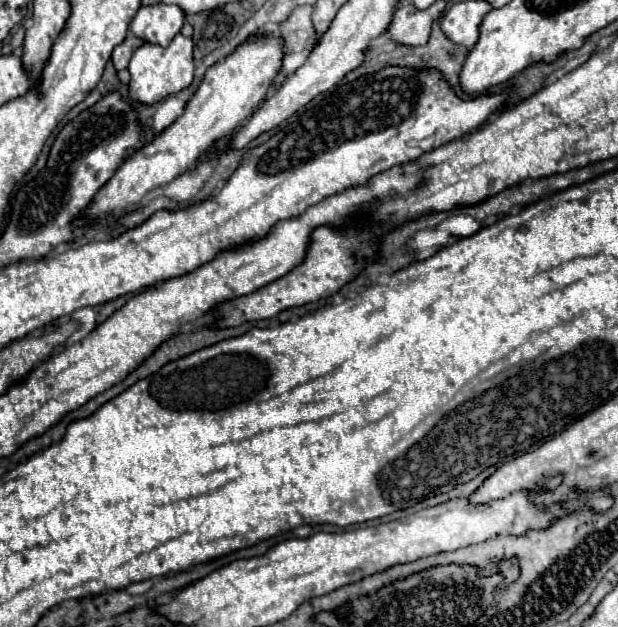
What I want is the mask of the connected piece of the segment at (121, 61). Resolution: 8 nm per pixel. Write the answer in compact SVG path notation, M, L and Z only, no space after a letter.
M128 34L128 36L124 38L124 42L122 42L120 46L116 46L114 52L112 52L112 64L114 64L114 68L116 68L116 70L124 70L124 68L128 66L130 58L132 58L132 52L134 52L136 48L140 48L142 44L144 44L144 42L142 42L140 38L136 38L134 34Z

